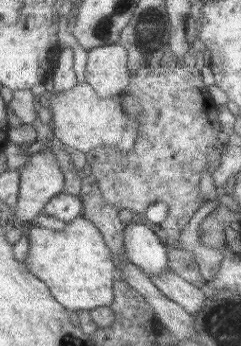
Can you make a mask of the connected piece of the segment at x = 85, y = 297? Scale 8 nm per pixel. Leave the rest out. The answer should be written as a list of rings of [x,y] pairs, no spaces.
[[[84,215],[71,220],[68,230],[52,230],[40,225],[29,228],[29,236],[31,251],[26,258],[28,268],[52,287],[54,295],[66,308],[77,313],[116,303],[120,265],[98,223]]]

